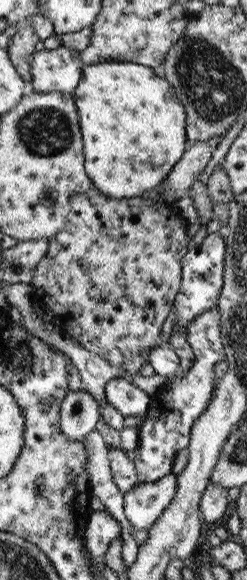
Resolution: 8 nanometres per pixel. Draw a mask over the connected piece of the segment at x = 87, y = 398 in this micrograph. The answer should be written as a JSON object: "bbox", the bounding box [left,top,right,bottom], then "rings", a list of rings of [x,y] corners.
{"bbox":[61,387,101,440],"rings":[[[81,387],[66,394],[61,404],[61,430],[70,440],[84,440],[98,424],[101,406],[96,398]]]}

